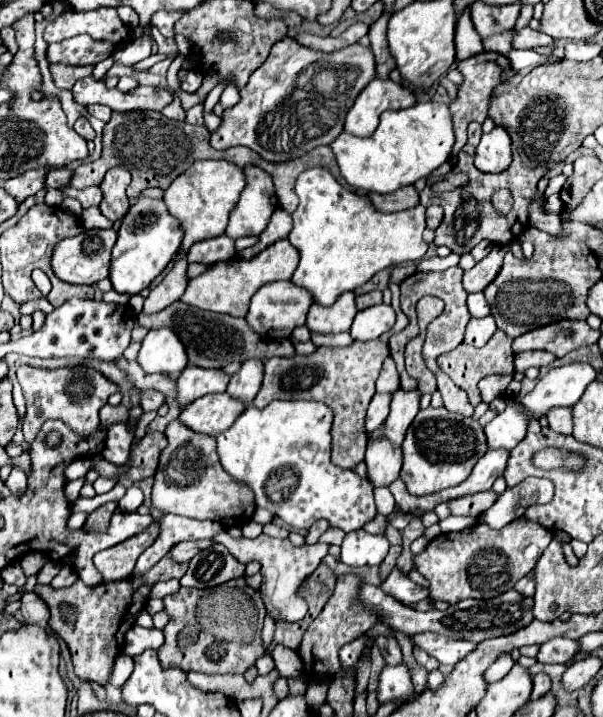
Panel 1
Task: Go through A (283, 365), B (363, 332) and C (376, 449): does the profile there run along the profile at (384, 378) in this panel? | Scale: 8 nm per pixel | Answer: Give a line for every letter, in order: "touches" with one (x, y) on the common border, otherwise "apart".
A: touches (379, 373)
B: apart
C: apart

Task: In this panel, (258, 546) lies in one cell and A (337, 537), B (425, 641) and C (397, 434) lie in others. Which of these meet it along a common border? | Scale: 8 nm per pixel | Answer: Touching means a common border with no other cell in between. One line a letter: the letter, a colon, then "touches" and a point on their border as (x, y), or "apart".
A: touches (324, 542)
B: apart
C: apart

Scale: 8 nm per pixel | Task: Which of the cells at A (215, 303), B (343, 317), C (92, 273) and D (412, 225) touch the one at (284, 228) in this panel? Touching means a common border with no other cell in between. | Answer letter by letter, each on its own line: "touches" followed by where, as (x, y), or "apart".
A: touches (262, 250)
B: apart
C: apart
D: touches (291, 226)

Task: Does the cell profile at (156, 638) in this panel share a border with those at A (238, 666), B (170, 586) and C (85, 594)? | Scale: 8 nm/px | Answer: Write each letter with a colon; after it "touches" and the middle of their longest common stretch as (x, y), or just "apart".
A: touches (164, 640)
B: apart
C: touches (125, 635)

